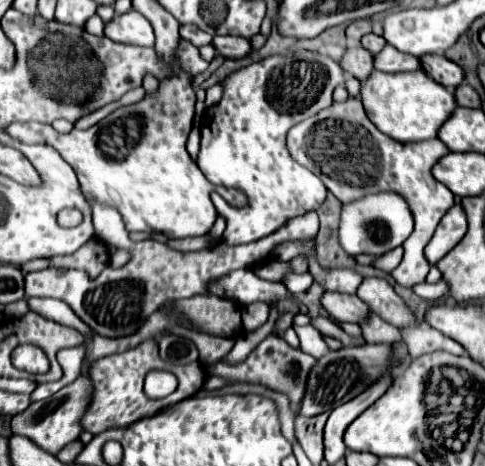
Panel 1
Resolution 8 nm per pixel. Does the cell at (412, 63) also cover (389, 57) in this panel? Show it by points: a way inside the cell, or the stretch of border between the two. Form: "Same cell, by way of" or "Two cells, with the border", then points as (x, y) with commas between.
Same cell, by way of (400, 63)

